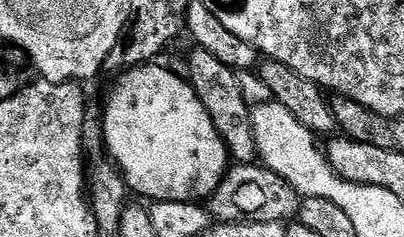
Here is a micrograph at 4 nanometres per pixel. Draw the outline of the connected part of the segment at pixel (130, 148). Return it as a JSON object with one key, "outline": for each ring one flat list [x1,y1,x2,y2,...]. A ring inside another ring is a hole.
{"outline":[[157,62,142,64,140,68,128,69,116,77,117,85,105,104,103,115,107,152,119,169,124,183,130,184,139,195,146,196,149,202,201,202,212,197,230,167,229,150,221,141,211,114,207,114,193,85,184,75,176,76,171,69,160,68,159,65]]}

